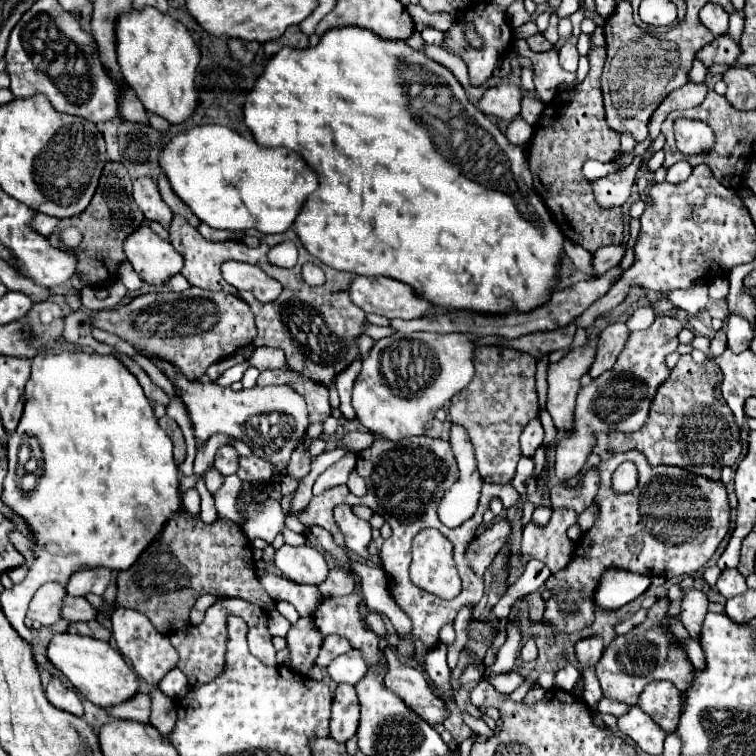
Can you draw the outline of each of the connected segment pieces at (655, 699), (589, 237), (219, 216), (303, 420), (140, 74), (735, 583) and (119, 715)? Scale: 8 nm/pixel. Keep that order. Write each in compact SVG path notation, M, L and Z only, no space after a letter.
M654 681L646 685L636 705L644 713L648 713L666 735L670 735L678 725L682 693L674 685L670 685L670 681Z
M606 47L590 51L590 73L574 89L572 101L562 101L560 95L546 105L540 121L534 125L534 137L530 139L528 165L534 175L534 187L550 209L560 231L576 245L594 253L606 245L618 245L624 239L624 211L622 207L600 207L596 203L590 181L582 173L582 165L588 159L616 161L620 151L620 133L606 123L600 75L606 59Z
M222 125L192 127L174 137L160 153L160 167L168 177L174 193L202 223L228 231L258 229L264 235L284 233L294 225L308 195L318 189L318 175L312 171L312 167L306 165L300 153L286 147L262 147L254 139L246 139Z
M160 361L162 373L174 383L178 389L178 397L188 409L188 415L194 423L194 437L196 447L204 447L206 441L216 435L224 433L236 439L242 439L254 455L274 461L274 477L282 477L286 473L286 465L290 455L296 447L296 441L308 429L308 411L306 401L300 393L296 393L288 385L274 385L274 387L252 387L242 391L232 391L230 387L220 387L218 383L196 383L188 381L174 365L168 361Z
M154 7L144 11L132 11L118 21L118 63L122 77L134 89L146 111L166 119L172 125L186 123L198 103L196 69L200 51L188 33L188 29L166 13L158 13Z
M726 569L720 573L718 581L716 581L716 589L726 597L736 597L736 595L742 595L744 591L748 591L746 587L746 579L738 573L738 569Z
M138 693L134 701L128 701L126 705L120 705L118 709L110 709L108 715L116 719L132 719L140 723L150 723L150 697L144 693Z

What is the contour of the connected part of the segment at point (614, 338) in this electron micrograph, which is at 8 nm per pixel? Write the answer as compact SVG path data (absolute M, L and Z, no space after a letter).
M612 323L602 331L600 341L598 341L598 355L590 369L592 379L600 377L604 371L608 371L616 365L618 355L624 351L628 335L630 335L630 331L624 323Z

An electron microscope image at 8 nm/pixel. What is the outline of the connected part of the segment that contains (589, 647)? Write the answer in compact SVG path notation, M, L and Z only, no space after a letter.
M592 637L592 639L584 639L576 643L576 659L580 663L580 673L598 663L598 659L602 657L602 649L604 645L600 637Z

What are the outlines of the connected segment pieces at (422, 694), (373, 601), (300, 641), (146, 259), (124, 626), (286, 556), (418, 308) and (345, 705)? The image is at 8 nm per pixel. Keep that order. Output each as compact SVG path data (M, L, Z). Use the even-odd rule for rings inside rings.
M388 649L388 663L390 671L386 675L386 687L398 693L398 697L402 697L406 705L410 705L410 709L414 709L430 725L444 723L444 719L450 715L450 709L424 679L424 673L418 667L404 665L392 649Z
M350 563L350 569L360 577L360 583L362 583L362 595L364 595L364 603L376 611L376 613L382 613L386 615L392 625L394 625L394 631L404 637L404 639L410 639L410 633L412 633L412 621L410 617L394 603L394 599L390 597L390 591L388 591L388 581L386 581L386 573L382 567L368 567L368 565L362 565L362 563Z
M302 617L286 635L290 667L298 673L306 673L314 665L314 657L318 655L322 639L324 637L314 629L314 621L310 617Z
M144 223L138 233L132 233L126 239L124 251L140 279L156 287L164 285L172 275L180 273L184 265L182 255L176 253L172 243L152 233L148 223Z
M116 609L112 613L112 635L116 639L116 645L118 645L118 651L122 653L122 657L134 667L134 671L138 673L138 677L144 679L147 683L152 685L158 685L162 677L176 667L179 655L177 651L170 645L168 637L158 633L154 629L154 625L150 623L150 619L146 615L142 615L140 611L134 611L134 609Z
M284 543L274 553L274 565L294 583L320 585L328 577L328 565L324 557L310 545L292 547Z
M354 277L350 299L366 313L378 313L388 319L418 319L432 305L412 295L408 285L390 281L388 277Z
M338 685L332 701L330 737L334 737L338 743L346 743L350 737L354 737L358 727L358 713L360 713L360 705L354 687Z

